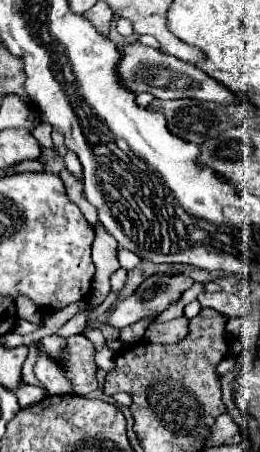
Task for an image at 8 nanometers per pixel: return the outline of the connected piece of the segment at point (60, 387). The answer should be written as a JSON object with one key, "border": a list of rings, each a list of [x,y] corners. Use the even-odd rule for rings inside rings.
{"border":[[[40,353],[34,371],[36,371],[36,377],[42,381],[42,385],[48,389],[50,395],[68,395],[68,393],[72,393],[72,385],[68,381],[66,373],[48,355]]]}

